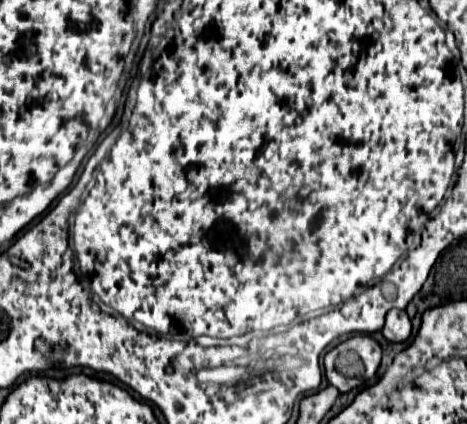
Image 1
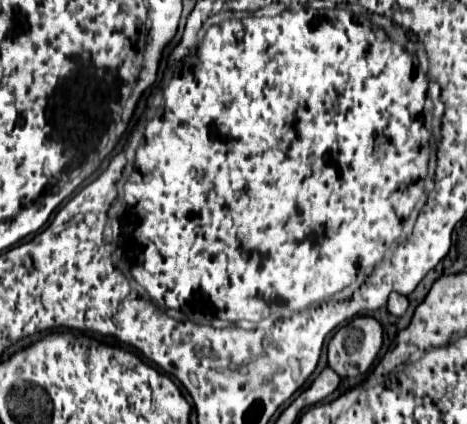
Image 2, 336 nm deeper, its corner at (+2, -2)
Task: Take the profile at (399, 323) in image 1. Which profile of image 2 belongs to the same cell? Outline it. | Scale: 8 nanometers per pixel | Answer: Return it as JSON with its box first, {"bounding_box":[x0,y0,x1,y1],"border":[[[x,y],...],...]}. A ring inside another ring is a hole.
{"bounding_box":[387,292,409,316],"border":[[[391,292],[389,302],[387,302],[387,308],[389,308],[391,314],[395,314],[395,316],[403,316],[405,310],[407,310],[407,306],[409,306],[409,304],[407,304],[407,296],[397,294],[397,292]]]}

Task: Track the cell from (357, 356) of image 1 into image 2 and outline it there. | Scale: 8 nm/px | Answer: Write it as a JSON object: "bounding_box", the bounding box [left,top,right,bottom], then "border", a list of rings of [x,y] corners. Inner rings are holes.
{"bounding_box":[329,316,383,376],"border":[[[357,316],[329,342],[329,366],[341,376],[365,374],[383,344],[383,328],[373,316]]]}

